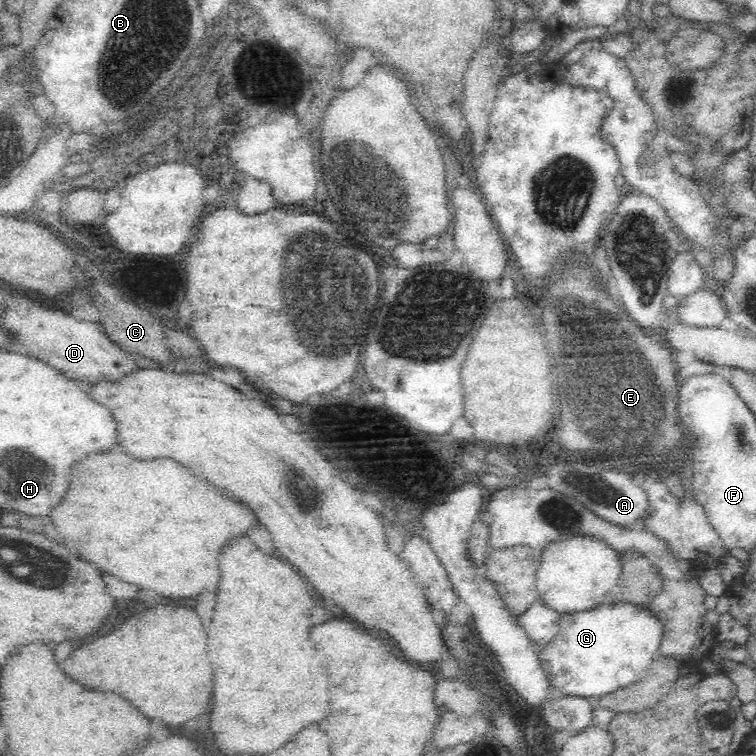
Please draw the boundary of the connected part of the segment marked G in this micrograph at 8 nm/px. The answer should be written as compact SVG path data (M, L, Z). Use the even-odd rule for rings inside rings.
M608 598L600 604L596 604L590 610L582 612L570 612L562 614L558 634L541 646L538 652L539 668L549 683L553 694L562 696L600 696L614 692L618 688L624 688L626 684L641 681L651 664L658 655L661 640L665 631L664 623L660 616L656 616L648 606L634 604L633 601L624 602L616 600L612 602Z

